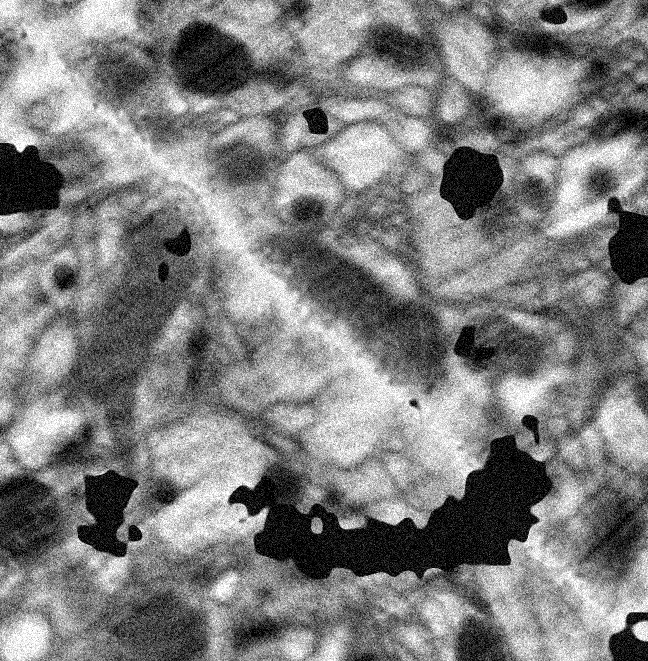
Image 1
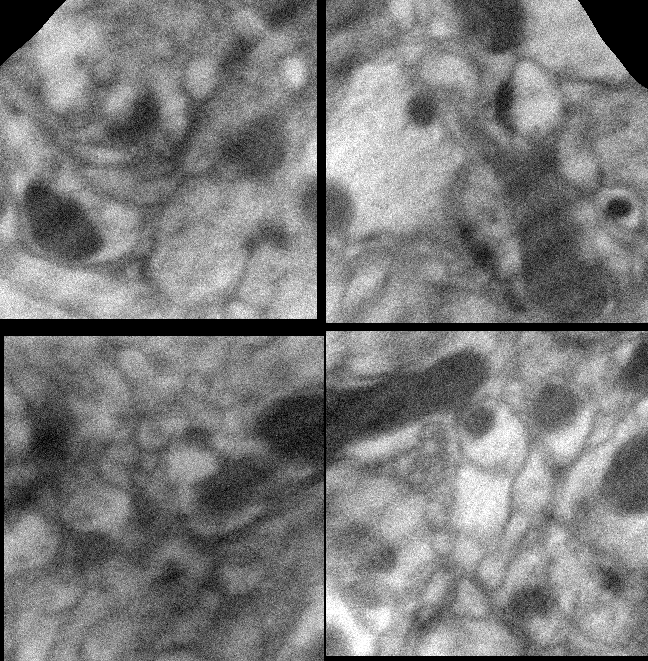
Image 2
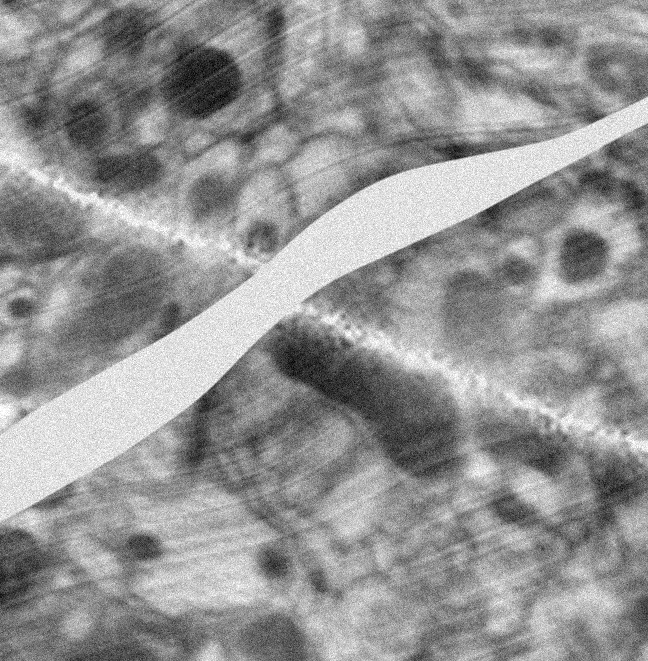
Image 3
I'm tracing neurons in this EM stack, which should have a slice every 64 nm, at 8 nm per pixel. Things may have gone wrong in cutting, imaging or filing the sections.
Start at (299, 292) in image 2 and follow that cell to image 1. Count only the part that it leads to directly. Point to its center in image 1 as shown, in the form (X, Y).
(352, 415)

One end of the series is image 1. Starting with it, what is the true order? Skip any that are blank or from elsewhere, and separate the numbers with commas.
1, 2, 3

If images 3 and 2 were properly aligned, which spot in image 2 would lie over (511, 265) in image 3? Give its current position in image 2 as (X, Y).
(371, 597)

